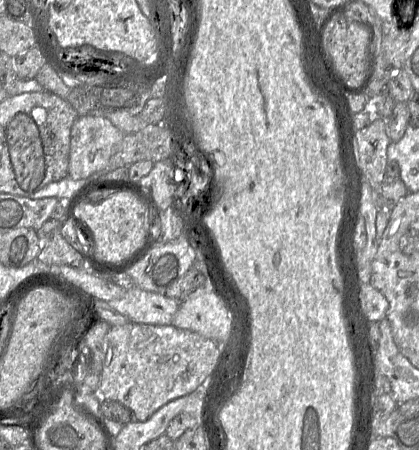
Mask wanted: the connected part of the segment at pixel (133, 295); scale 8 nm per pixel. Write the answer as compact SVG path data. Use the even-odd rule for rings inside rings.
M135 286L127 289L123 298L108 302L131 322L152 325L171 325L180 303L165 294L145 291Z

